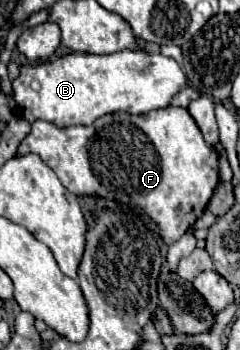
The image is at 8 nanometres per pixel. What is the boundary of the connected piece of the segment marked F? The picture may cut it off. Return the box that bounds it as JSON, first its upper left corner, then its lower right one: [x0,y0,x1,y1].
[17,106,217,244]

